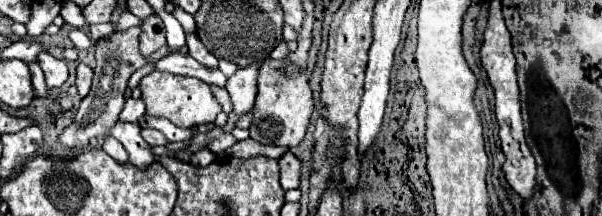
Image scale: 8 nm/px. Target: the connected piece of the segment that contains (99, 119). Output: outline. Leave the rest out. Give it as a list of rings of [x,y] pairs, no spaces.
[[[140,24],[134,28],[128,28],[124,32],[114,32],[108,38],[98,38],[96,42],[96,68],[94,68],[94,84],[88,92],[88,96],[82,100],[80,110],[74,118],[74,122],[64,128],[62,136],[60,136],[60,144],[64,148],[68,148],[70,152],[80,152],[90,138],[102,138],[106,136],[112,126],[118,120],[118,114],[122,112],[124,106],[124,92],[126,92],[126,84],[132,76],[134,70],[142,68],[146,62],[154,62],[158,60],[158,56],[150,56],[148,60],[138,52],[138,38],[140,38]]]

